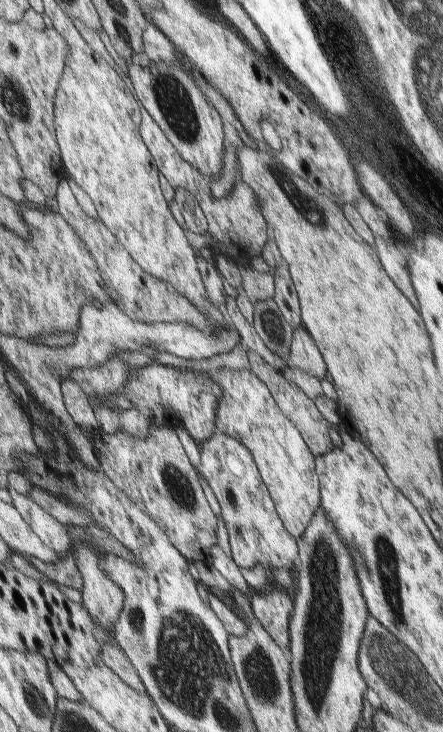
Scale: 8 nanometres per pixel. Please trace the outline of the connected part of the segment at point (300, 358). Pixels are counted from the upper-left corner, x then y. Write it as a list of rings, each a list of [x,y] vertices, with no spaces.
[[[304,326],[293,330],[288,364],[297,367],[303,372],[313,375],[320,381],[326,376],[326,364],[316,348],[316,344],[310,333]]]

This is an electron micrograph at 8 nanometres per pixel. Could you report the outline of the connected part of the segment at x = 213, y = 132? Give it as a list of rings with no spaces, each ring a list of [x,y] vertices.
[[[132,61],[127,65],[137,98],[159,128],[167,134],[179,156],[203,176],[216,180],[224,156],[222,120],[216,108],[196,85],[194,78],[186,70],[174,68],[166,62],[151,62],[146,68]]]

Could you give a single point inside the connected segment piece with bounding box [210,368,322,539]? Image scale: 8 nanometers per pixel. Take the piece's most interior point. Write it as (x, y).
(247, 411)

